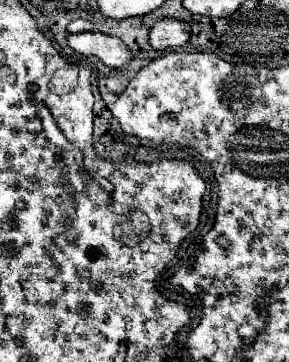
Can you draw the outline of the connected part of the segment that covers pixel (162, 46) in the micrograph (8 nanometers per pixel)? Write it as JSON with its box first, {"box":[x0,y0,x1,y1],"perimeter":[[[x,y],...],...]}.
{"box":[149,19,189,51],"perimeter":[[[161,19],[151,27],[149,45],[157,51],[183,47],[189,41],[189,25],[177,19]]]}

